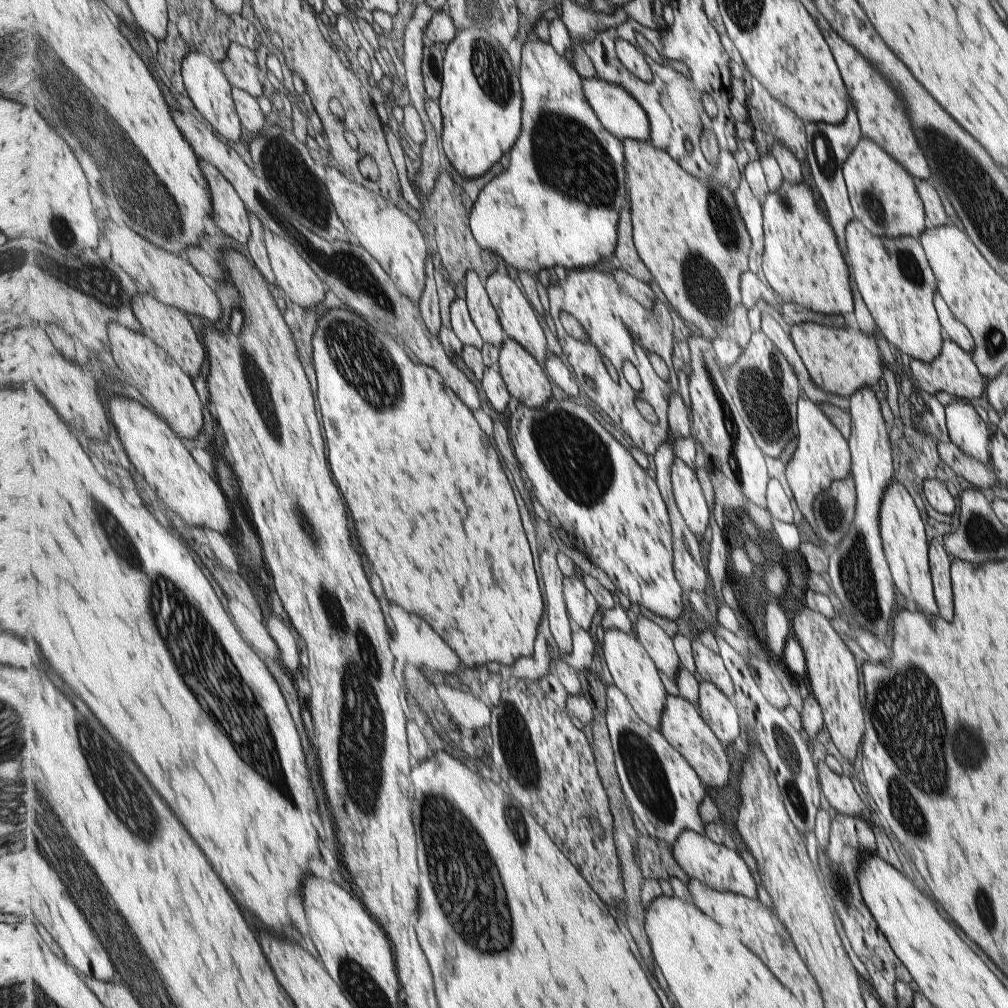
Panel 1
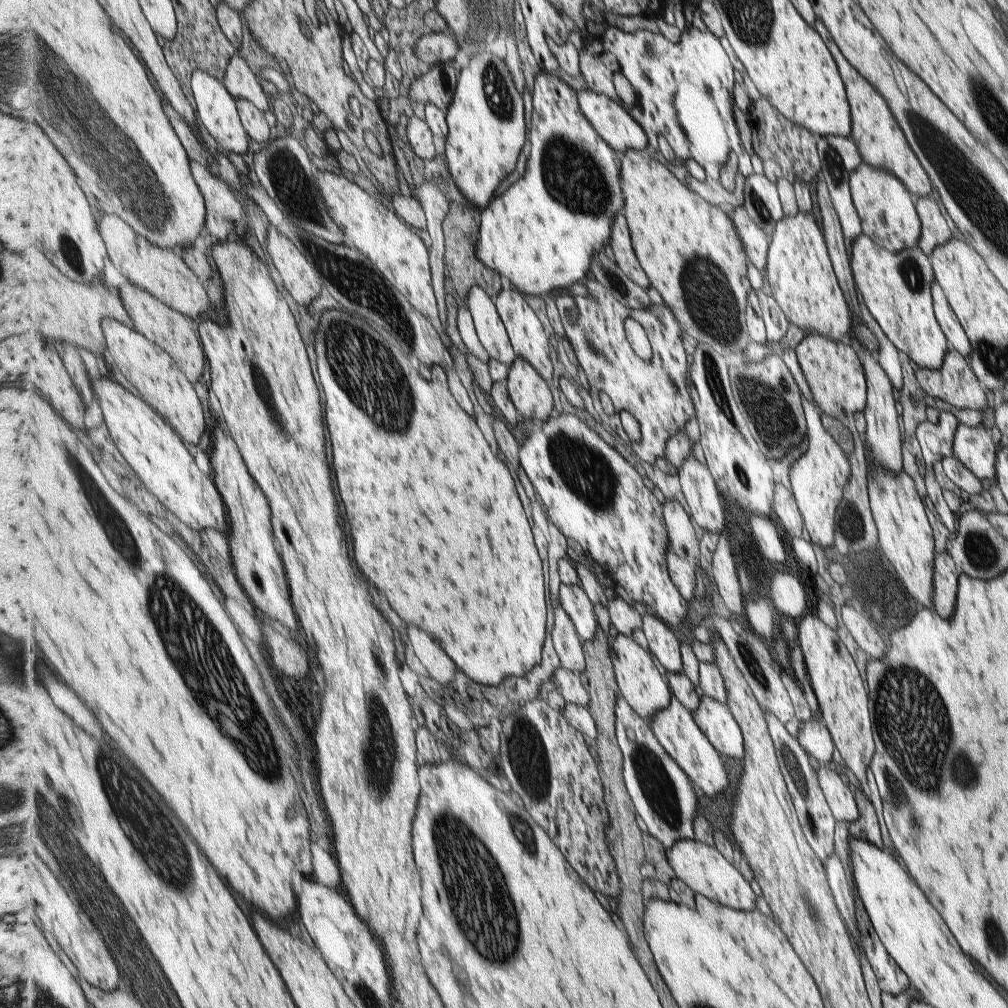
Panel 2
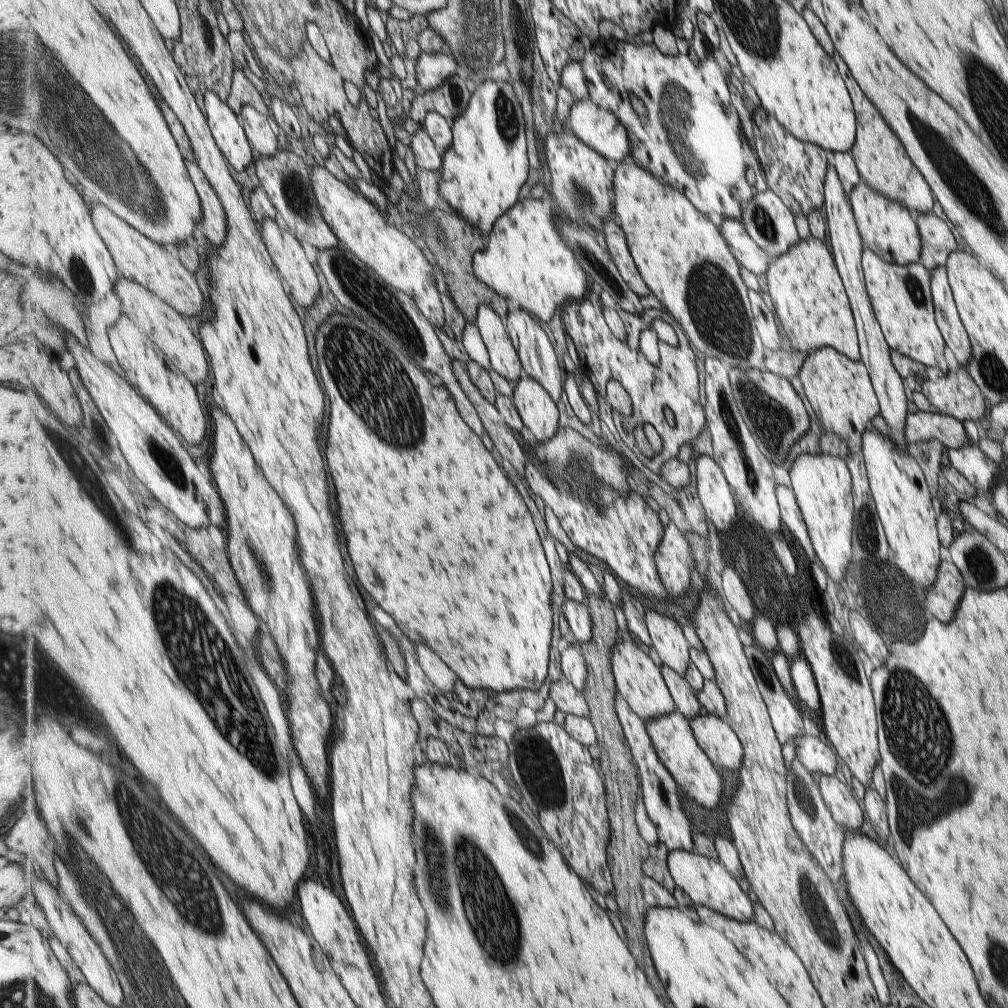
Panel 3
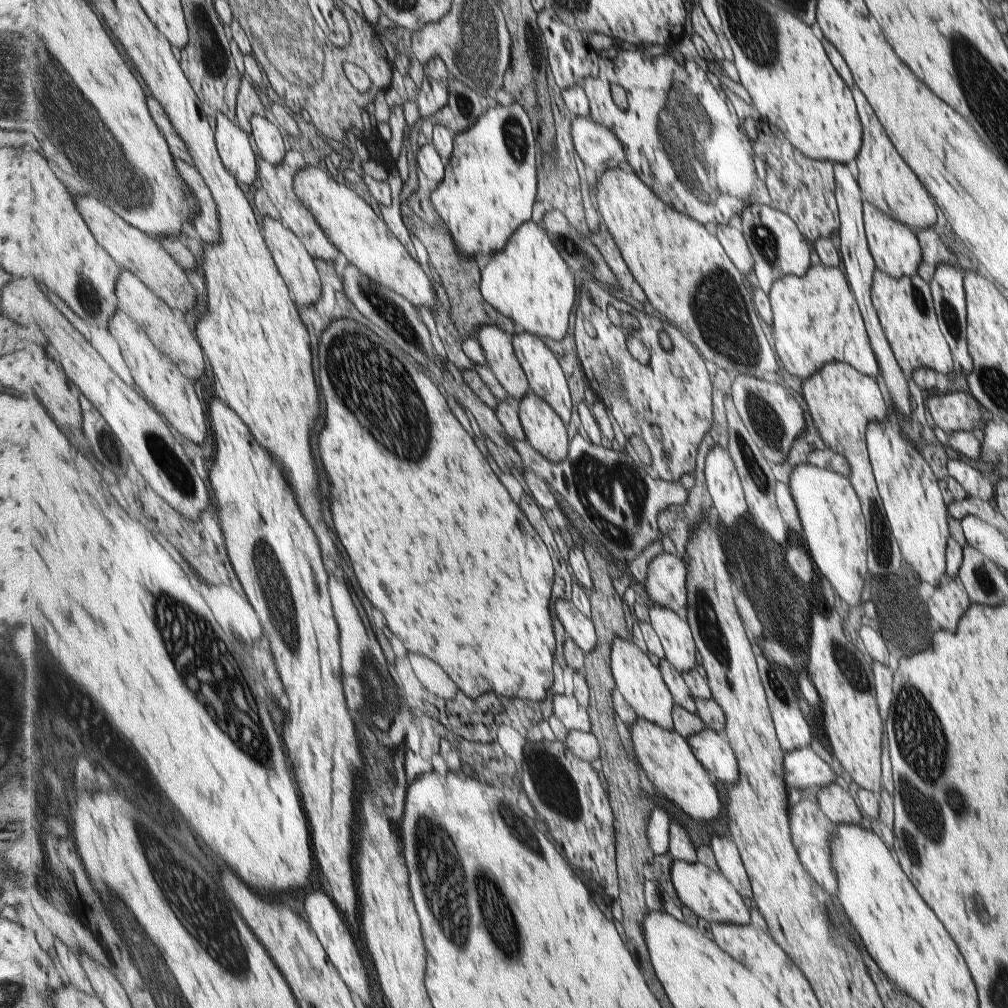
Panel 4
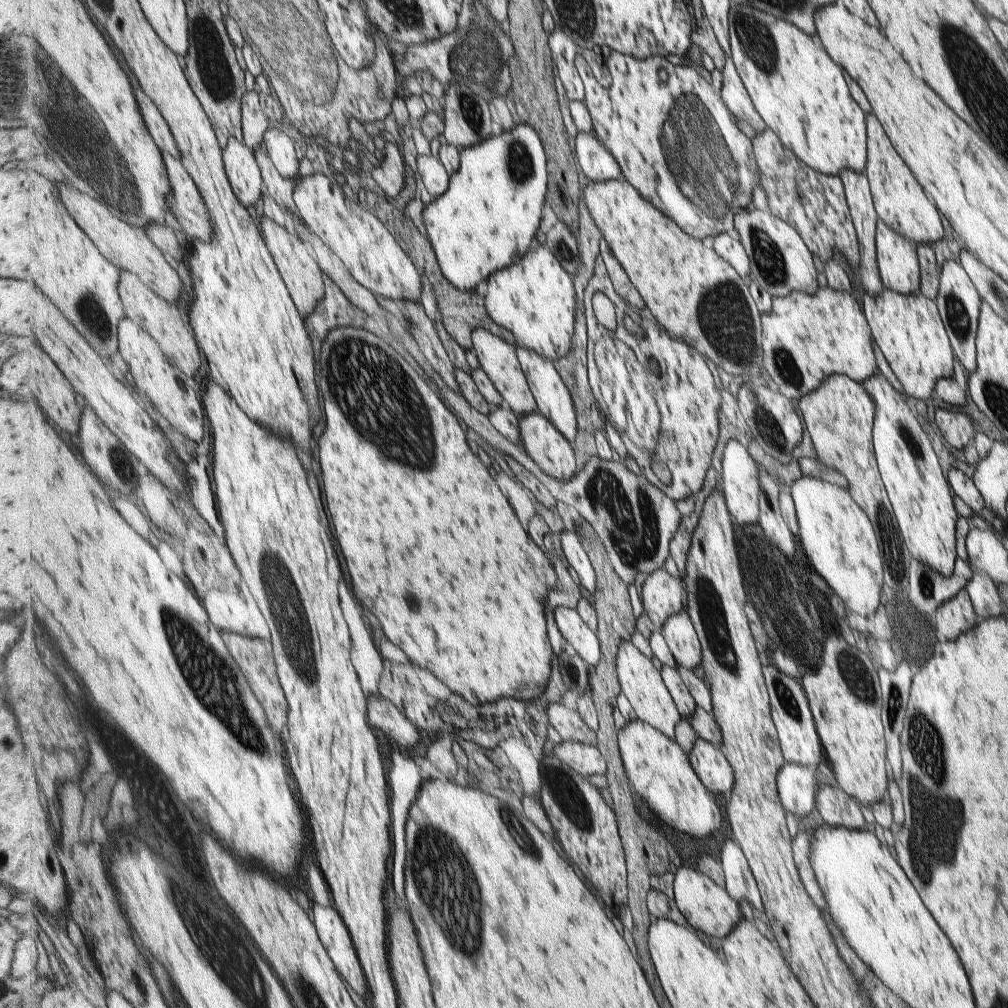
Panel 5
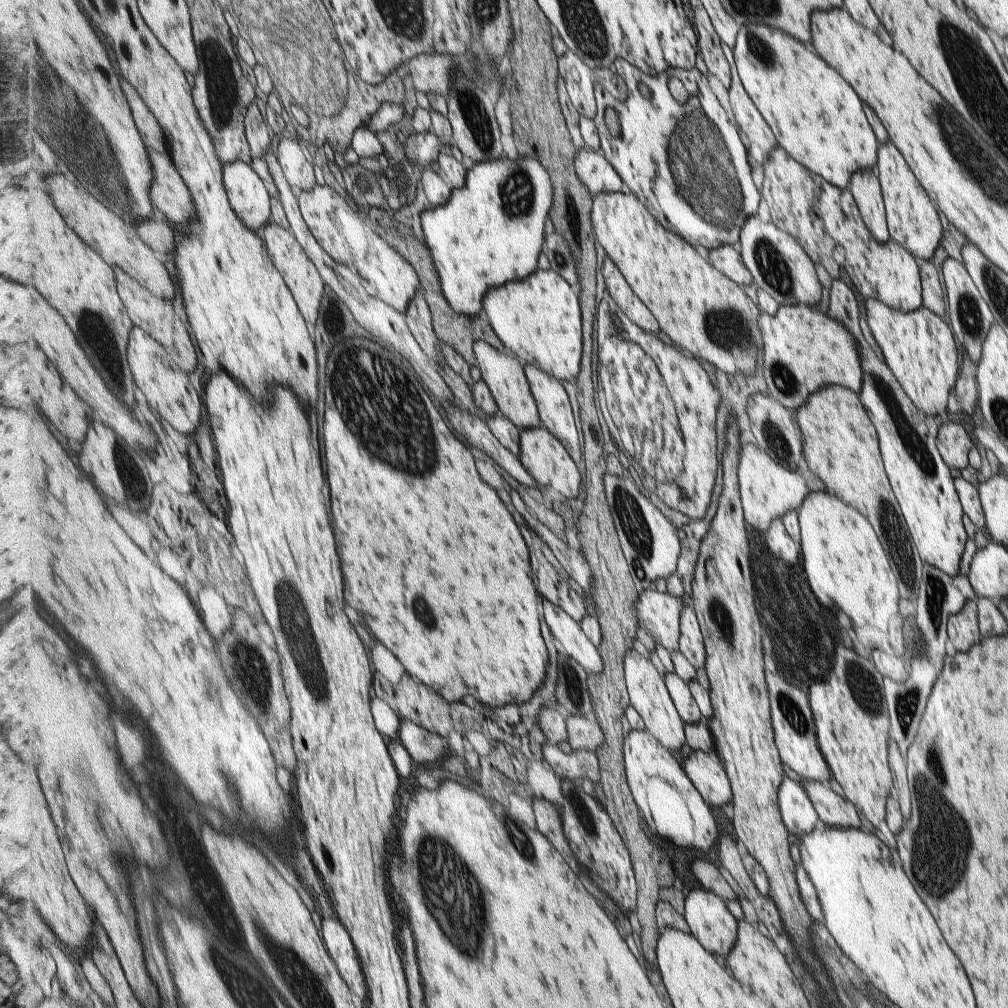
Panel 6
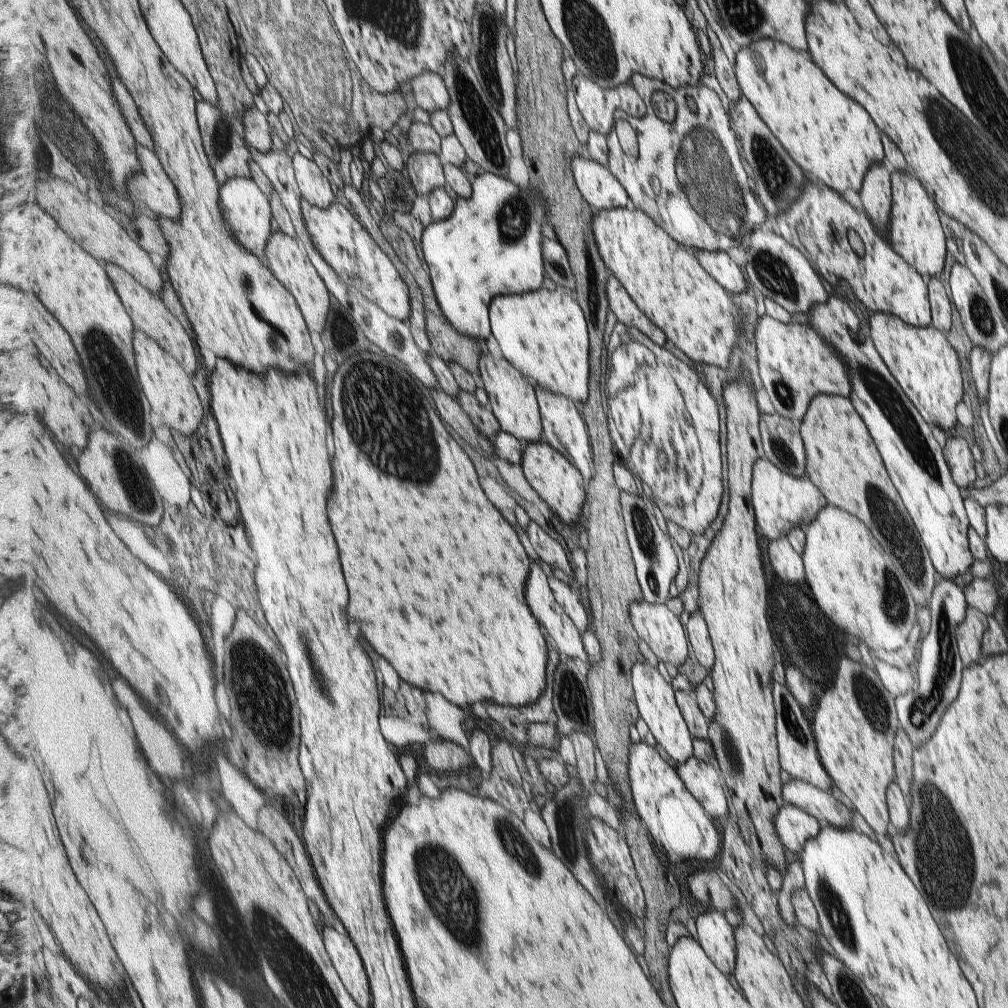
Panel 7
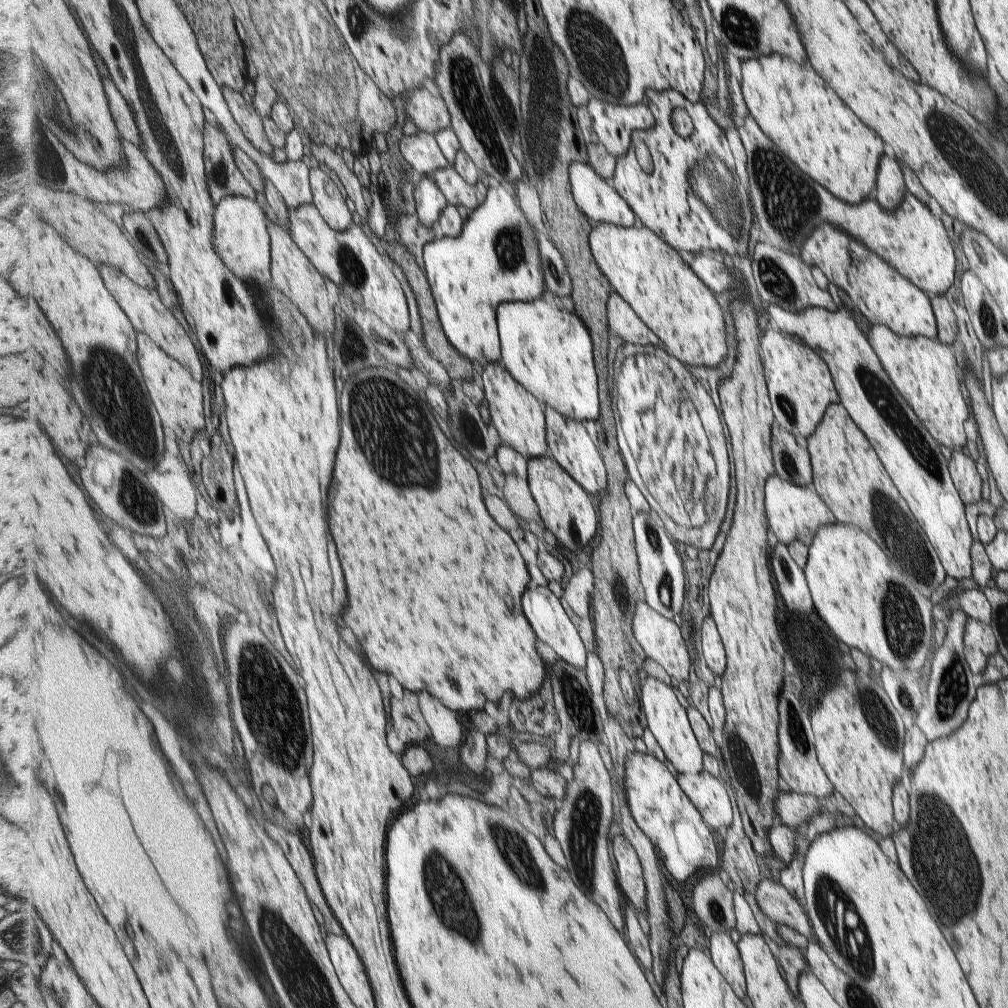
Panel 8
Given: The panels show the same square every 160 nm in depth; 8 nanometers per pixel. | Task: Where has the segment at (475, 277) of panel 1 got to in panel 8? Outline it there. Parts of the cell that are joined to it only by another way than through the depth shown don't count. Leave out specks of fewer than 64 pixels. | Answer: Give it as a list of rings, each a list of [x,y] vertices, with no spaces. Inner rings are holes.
[[[489,362],[480,371],[492,417],[491,422],[497,428],[502,443],[513,446],[528,460],[550,454],[545,407],[540,404],[540,401],[521,382],[517,382],[505,366],[497,362]]]

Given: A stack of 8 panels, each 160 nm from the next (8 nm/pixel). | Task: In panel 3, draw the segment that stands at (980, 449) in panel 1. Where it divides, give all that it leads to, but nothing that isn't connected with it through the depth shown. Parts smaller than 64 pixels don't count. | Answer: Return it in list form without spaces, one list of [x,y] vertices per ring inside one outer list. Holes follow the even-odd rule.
[[[976,444],[961,447],[957,450],[946,450],[949,466],[953,467],[974,489],[988,490],[995,478],[997,464],[985,457]]]

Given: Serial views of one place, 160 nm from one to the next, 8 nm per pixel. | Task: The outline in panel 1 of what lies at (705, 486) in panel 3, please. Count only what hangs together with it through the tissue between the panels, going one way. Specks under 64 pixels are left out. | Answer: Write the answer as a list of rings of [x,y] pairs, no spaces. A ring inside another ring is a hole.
[[[676,458],[672,468],[672,479],[676,501],[689,525],[689,530],[700,539],[707,534],[712,518],[697,477],[681,458]]]

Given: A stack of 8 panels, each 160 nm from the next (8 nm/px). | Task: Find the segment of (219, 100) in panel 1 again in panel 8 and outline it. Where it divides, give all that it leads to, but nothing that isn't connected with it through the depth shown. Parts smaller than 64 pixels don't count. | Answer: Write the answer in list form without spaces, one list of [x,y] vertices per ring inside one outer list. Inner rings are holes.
[[[225,196],[216,207],[216,250],[227,268],[233,270],[243,282],[259,282],[271,286],[272,241],[269,219],[261,206],[247,196]]]

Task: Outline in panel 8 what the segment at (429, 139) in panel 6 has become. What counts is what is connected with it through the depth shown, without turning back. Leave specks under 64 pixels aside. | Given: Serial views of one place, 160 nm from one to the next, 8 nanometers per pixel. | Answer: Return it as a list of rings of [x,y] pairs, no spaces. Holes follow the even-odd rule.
[[[422,176],[414,188],[414,200],[419,219],[427,228],[433,228],[447,208],[447,198],[433,176]]]

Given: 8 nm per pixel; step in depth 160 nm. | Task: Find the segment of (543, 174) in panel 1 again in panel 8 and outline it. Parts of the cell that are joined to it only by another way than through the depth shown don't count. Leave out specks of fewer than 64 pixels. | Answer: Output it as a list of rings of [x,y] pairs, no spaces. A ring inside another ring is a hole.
[[[546,298],[501,304],[497,320],[502,362],[544,407],[551,406],[573,420],[599,420],[600,380],[592,333],[575,311],[563,312],[545,302]]]

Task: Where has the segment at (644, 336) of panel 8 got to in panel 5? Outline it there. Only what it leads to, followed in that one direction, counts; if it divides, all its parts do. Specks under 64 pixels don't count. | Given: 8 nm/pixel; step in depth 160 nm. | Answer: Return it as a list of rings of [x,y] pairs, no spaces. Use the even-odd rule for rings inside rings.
[[[602,237],[599,241],[599,247],[600,255],[604,260],[605,266],[608,268],[608,273],[619,296],[621,296],[625,302],[629,302],[629,304],[633,304],[633,306],[639,309],[645,308],[645,299],[641,296],[641,293],[637,290],[637,287],[633,284],[627,272],[625,272],[623,265],[615,256],[611,245],[605,240],[605,237]]]

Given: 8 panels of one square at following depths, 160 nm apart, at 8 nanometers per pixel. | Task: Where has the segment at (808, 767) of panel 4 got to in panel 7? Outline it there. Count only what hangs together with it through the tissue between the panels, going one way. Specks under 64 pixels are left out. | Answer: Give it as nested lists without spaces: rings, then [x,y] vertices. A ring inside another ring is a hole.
[[[781,804],[781,813],[773,820],[775,833],[785,850],[794,854],[801,853],[803,844],[817,835],[822,824],[807,812],[795,808],[795,804]]]

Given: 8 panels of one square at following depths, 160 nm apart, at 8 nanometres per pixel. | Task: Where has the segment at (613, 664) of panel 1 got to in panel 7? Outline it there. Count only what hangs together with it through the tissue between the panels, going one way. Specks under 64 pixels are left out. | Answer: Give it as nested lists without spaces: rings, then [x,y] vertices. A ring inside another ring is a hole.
[[[635,662],[632,667],[632,684],[636,692],[636,702],[642,717],[649,726],[651,733],[655,736],[657,743],[663,747],[667,754],[677,762],[678,765],[685,764],[692,756],[691,734],[684,714],[676,700],[676,692],[673,686],[663,678],[663,674],[647,664]]]

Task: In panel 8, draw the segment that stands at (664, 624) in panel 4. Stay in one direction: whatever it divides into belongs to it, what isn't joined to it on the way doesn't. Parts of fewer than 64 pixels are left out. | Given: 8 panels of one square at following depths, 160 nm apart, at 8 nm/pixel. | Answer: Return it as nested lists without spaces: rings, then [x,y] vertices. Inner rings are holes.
[[[705,616],[701,622],[701,656],[712,675],[721,677],[725,670],[725,654],[719,634],[710,616]]]

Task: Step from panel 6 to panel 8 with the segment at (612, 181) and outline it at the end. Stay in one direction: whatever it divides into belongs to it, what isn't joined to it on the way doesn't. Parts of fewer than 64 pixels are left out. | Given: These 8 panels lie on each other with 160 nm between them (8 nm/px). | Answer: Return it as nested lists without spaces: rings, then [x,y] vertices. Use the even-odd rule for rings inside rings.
[[[573,162],[570,167],[571,188],[579,208],[593,224],[609,222],[617,226],[636,226],[638,218],[629,202],[589,164]]]

